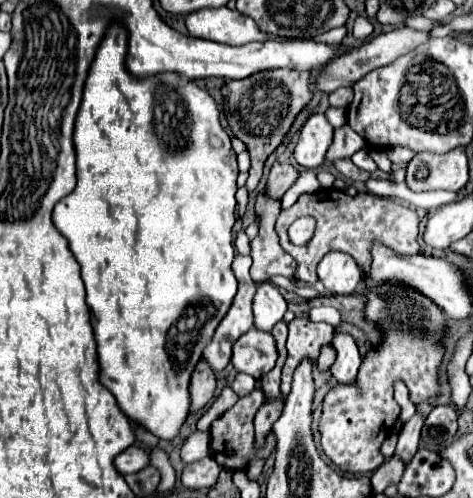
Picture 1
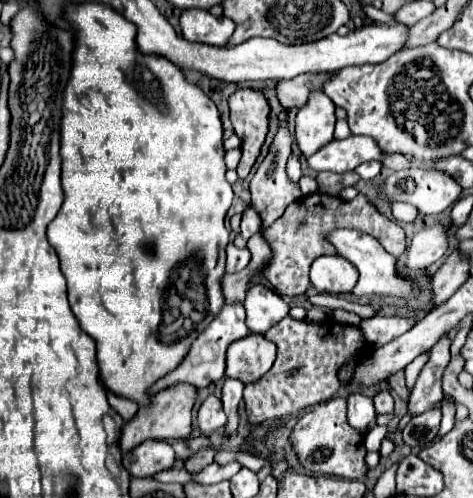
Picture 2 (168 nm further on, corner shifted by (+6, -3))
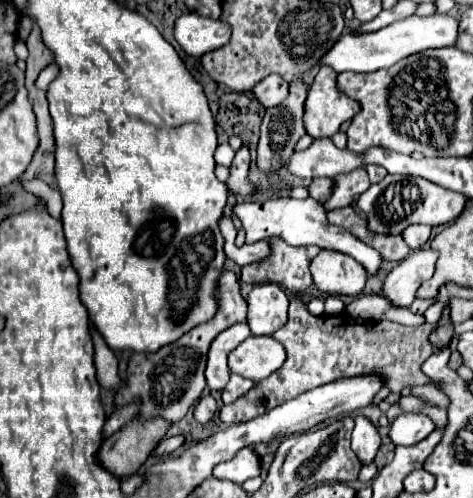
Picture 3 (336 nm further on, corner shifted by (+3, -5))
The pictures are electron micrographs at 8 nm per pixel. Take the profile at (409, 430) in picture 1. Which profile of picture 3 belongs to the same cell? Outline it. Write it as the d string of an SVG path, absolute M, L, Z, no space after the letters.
M449 304L443 308L441 312L441 320L437 322L435 330L431 332L429 336L429 342L433 344L435 352L441 352L443 348L449 348L449 342L453 338L453 322L451 322L451 316L449 316Z

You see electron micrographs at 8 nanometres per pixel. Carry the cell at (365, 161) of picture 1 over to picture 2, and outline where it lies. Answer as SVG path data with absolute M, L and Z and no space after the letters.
M368 162L368 164L360 164L358 168L356 168L356 172L358 172L358 176L362 178L362 180L372 180L378 172L380 172L380 164L378 162Z

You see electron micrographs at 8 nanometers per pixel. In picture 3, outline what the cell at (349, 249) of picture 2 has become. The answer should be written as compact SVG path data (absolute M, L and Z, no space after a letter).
M271 198L265 202L243 202L237 204L233 208L233 212L241 218L243 228L247 232L247 244L271 238L271 236L283 236L283 240L291 246L309 246L315 244L323 250L335 250L341 254L347 254L351 258L355 258L369 276L377 276L377 272L381 270L383 258L375 248L369 248L367 244L363 244L357 236L353 236L351 232L347 232L341 226L329 224L325 218L325 208L323 204L319 204L313 198L305 198L305 200L279 200L279 198Z

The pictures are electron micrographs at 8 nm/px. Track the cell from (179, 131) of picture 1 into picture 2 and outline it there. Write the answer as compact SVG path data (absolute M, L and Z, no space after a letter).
M68 4L64 8L64 18L72 26L74 34L74 50L72 50L72 70L64 88L62 100L62 122L60 122L60 156L62 156L62 190L64 204L48 226L48 240L58 250L62 272L68 280L68 300L70 308L80 322L80 328L88 332L96 342L100 378L108 390L118 396L126 396L140 406L150 404L148 388L174 370L192 342L198 338L200 330L204 330L212 318L224 306L224 296L220 288L220 278L224 274L226 264L226 244L230 240L230 232L224 224L224 216L232 204L232 186L224 178L224 148L222 148L222 122L216 104L196 86L186 82L180 68L172 64L164 56L142 54L136 44L136 26L128 22L120 12L112 10L106 4Z

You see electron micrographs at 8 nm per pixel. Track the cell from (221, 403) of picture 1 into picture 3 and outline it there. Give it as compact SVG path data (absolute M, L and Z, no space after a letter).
M203 396L199 400L199 404L195 406L195 418L201 424L211 422L211 418L215 416L215 412L217 412L217 404L215 404L215 398L213 396Z

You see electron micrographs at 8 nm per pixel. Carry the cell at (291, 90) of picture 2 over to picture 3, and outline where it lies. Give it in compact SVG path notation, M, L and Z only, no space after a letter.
M269 74L259 84L255 84L253 94L265 108L279 106L289 94L289 82L279 74Z

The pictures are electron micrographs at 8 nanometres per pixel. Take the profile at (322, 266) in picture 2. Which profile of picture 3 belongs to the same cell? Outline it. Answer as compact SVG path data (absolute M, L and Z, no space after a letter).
M327 250L311 260L311 276L319 292L337 296L359 296L367 280L367 272L359 262Z

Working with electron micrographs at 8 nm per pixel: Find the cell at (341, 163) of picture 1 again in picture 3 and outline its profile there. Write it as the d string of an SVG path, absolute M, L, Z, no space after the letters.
M315 178L311 184L309 184L309 194L311 198L319 200L321 204L325 204L329 200L333 192L333 180L331 178Z

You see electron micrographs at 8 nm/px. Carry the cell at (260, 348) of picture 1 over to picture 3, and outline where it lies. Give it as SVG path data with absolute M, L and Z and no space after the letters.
M249 336L229 354L233 374L261 382L285 362L285 348L271 336Z

